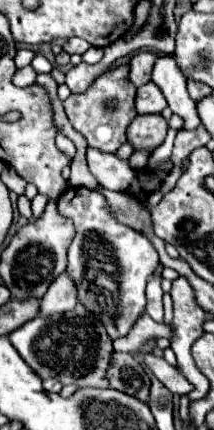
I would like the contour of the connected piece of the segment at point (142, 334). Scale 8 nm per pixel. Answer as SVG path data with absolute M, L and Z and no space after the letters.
M147 313L141 317L143 323L137 323L133 327L133 331L123 337L123 339L115 339L113 341L113 349L115 351L127 351L127 353L135 353L135 349L149 337L171 337L171 329L169 325L161 325L161 323L155 323Z

